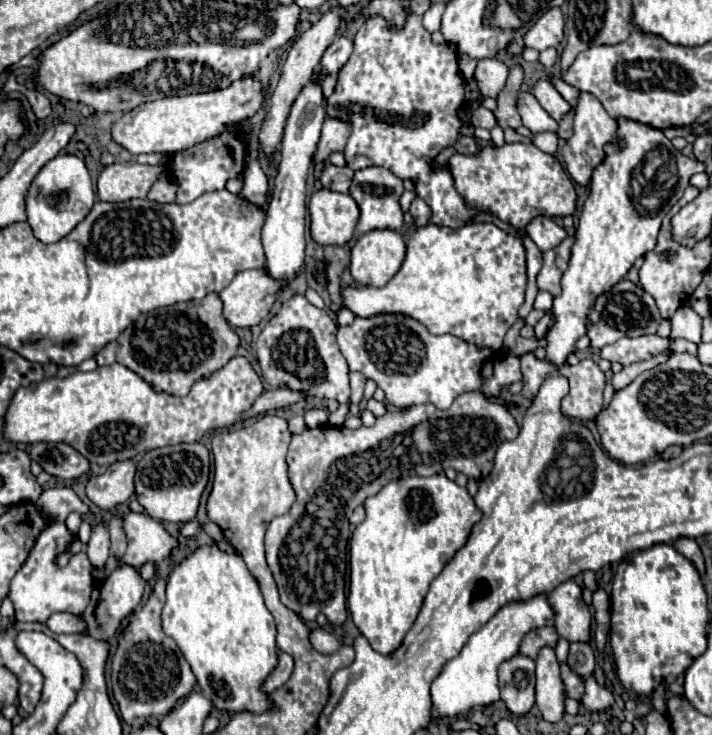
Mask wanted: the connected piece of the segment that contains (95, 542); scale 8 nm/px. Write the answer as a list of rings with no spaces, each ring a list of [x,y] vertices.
[[[99,520],[95,526],[93,526],[93,532],[91,532],[91,540],[87,544],[87,556],[91,560],[91,564],[95,568],[103,568],[107,558],[109,558],[109,530],[105,526],[103,520]]]

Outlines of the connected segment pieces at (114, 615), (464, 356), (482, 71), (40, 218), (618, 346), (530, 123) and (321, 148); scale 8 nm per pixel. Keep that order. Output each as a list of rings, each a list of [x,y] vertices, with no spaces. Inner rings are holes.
[[[133,566],[115,568],[105,582],[101,582],[93,588],[91,602],[89,602],[87,610],[83,612],[83,620],[87,624],[87,634],[91,634],[95,640],[103,640],[103,642],[111,640],[115,636],[115,630],[121,624],[121,620],[125,616],[129,616],[135,610],[135,606],[141,602],[143,590],[145,590],[145,580]]]
[[[393,314],[373,318],[357,316],[351,326],[339,328],[337,342],[351,372],[361,372],[365,378],[375,380],[385,392],[387,402],[403,408],[431,402],[447,410],[463,392],[479,390],[479,370],[483,362],[493,356],[491,350],[479,350],[453,334],[435,336],[429,334],[421,322]]]
[[[485,58],[477,64],[475,80],[485,96],[497,98],[497,94],[503,90],[503,84],[507,82],[507,66],[499,58]]]
[[[59,154],[39,170],[39,174],[33,178],[27,190],[27,224],[31,226],[37,240],[51,244],[65,238],[89,214],[93,204],[95,192],[85,162],[75,154]]]
[[[639,336],[639,338],[621,338],[615,344],[609,344],[601,350],[601,358],[609,362],[619,362],[623,366],[629,366],[639,360],[649,360],[655,354],[667,352],[669,340],[663,340],[659,336]]]
[[[529,92],[519,94],[519,114],[523,120],[523,126],[527,126],[531,132],[557,132],[557,122],[541,108],[541,104],[531,96]]]
[[[325,118],[321,138],[319,138],[317,150],[313,154],[313,162],[319,166],[325,166],[325,162],[329,160],[329,156],[333,152],[343,152],[347,138],[349,138],[349,124],[345,124],[341,120]]]

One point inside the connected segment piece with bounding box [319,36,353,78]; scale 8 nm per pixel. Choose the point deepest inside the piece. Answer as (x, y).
(338, 53)

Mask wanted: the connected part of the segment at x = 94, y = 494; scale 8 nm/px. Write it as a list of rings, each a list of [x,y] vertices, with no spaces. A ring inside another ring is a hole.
[[[121,460],[107,468],[105,474],[91,478],[87,482],[87,498],[97,504],[101,510],[113,512],[117,504],[129,500],[135,492],[135,462]]]

